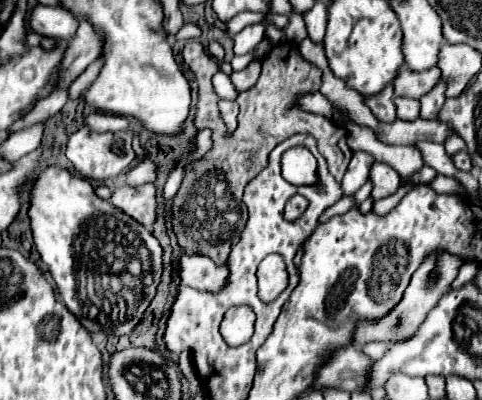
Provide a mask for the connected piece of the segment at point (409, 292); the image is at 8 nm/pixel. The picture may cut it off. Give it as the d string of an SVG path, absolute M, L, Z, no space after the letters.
M433 252L431 256L427 256L427 260L423 260L423 264L411 276L411 282L409 282L403 298L399 300L399 304L395 304L391 314L379 318L379 320L371 320L371 322L361 320L359 328L355 328L353 344L355 346L365 346L369 342L395 344L395 342L403 342L403 340L411 338L417 332L417 328L423 324L423 320L427 318L429 310L435 308L435 304L447 294L453 280L457 278L461 264L463 264L463 260L459 260L459 256L451 256L451 252Z

